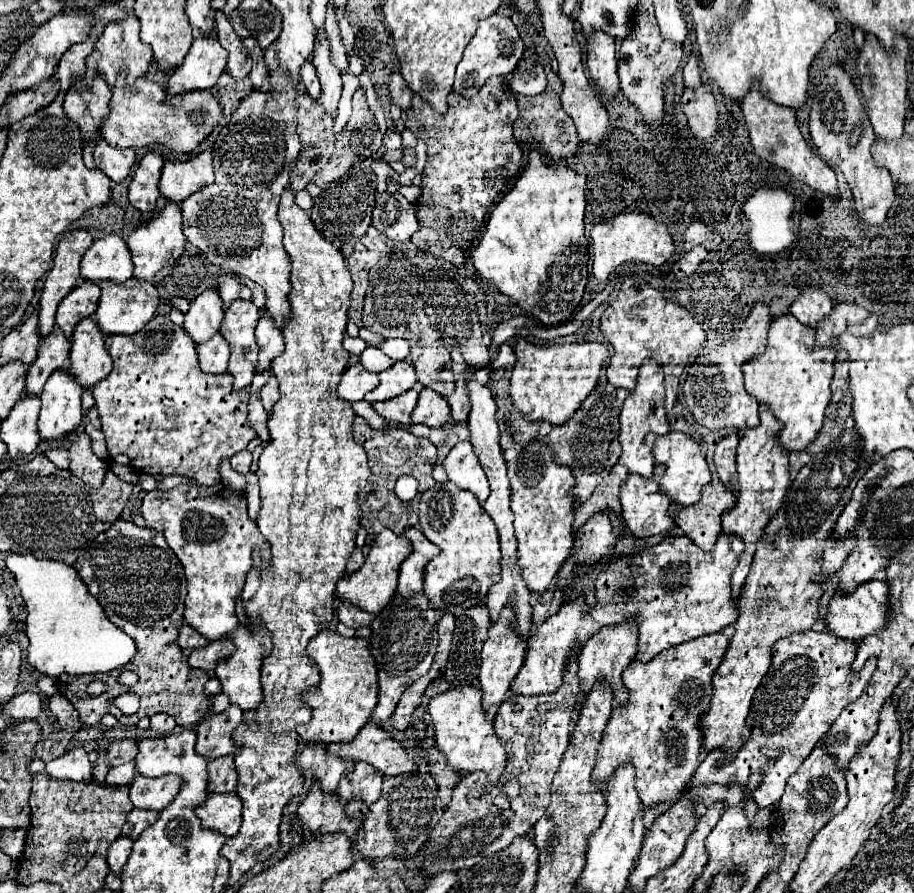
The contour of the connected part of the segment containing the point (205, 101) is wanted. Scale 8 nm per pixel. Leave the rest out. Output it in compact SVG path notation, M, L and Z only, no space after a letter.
M127 70L119 72L109 110L111 112L103 120L99 134L115 148L143 148L159 142L175 154L185 154L193 152L221 122L219 102L209 90L191 90L187 94L171 96L163 86L147 78L137 78L135 84L127 84Z

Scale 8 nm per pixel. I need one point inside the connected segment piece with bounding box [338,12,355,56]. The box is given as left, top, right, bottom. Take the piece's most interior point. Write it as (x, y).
(347, 31)

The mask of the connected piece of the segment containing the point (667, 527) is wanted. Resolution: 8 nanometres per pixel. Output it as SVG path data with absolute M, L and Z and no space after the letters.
M629 476L621 486L621 506L623 520L635 538L665 536L673 530L675 522L669 518L671 500L659 492L657 476L645 480L639 476Z

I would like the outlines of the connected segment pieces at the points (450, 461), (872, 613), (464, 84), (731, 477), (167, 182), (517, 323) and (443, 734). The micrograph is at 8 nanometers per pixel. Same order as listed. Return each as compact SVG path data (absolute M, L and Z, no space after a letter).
M469 440L457 442L449 456L443 460L443 466L449 474L449 480L463 490L471 490L479 502L485 502L489 496L489 482L475 458L473 446Z
M881 580L865 582L863 586L859 586L851 594L835 592L829 600L827 616L825 616L829 630L839 638L853 640L857 644L861 644L865 636L881 632L887 624L887 618L889 618L889 598L887 598L887 594L889 594L889 586L887 586L887 582L881 582Z
M493 14L485 20L479 20L477 24L477 32L471 38L471 42L465 48L463 60L457 64L457 76L455 76L455 84L453 84L453 92L461 94L461 96L475 96L479 92L479 88L493 76L493 74L509 74L515 64L519 62L521 54L525 50L523 40L519 38L519 32L515 28L515 24L499 14Z
M737 434L725 436L717 444L715 458L713 458L721 482L723 484L729 484L733 490L737 490L737 470L735 470L735 450L737 450L737 442L739 442L739 436Z
M203 150L191 160L167 160L163 166L159 190L165 198L181 202L187 194L201 190L215 180L211 150Z
M515 316L515 318L511 318L511 320L503 322L503 324L499 324L499 326L497 326L497 330L495 330L495 334L493 334L491 350L493 350L493 348L497 348L497 344L507 342L507 340L517 332L517 330L521 330L521 328L525 326L525 322L527 322L527 318L525 318L525 316Z
M473 686L447 690L429 702L429 714L435 726L435 744L437 750L447 758L449 766L457 772L485 772L487 780L495 784L505 770L505 750L501 740L495 736L493 722L487 720L481 708L481 690Z

